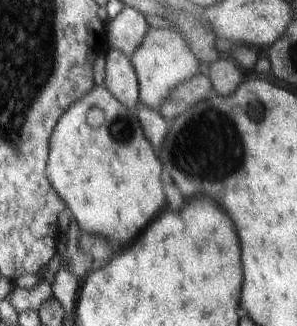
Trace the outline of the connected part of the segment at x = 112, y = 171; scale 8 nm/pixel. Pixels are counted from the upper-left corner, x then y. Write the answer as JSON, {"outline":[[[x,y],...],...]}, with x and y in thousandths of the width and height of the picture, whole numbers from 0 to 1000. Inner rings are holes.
{"outline":[[[323,264],[300,291],[293,291],[276,310],[266,310],[232,344],[219,350],[195,393],[185,402],[175,426],[175,482],[168,491],[168,555],[182,561],[185,580],[209,598],[212,613],[226,617],[229,635],[256,666],[263,687],[269,690],[276,715],[323,715],[340,724],[354,724],[374,739],[387,742],[387,733],[414,739],[414,745],[448,745],[468,721],[481,718],[502,699],[502,690],[549,653],[549,641],[562,635],[562,598],[549,586],[549,500],[542,488],[529,482],[522,469],[519,439],[488,414],[492,402],[475,383],[475,371],[465,365],[461,347],[448,347],[438,331],[428,331],[360,267]],[[313,334],[340,334],[354,350],[357,371],[340,390],[320,396],[306,377],[300,377],[300,347]]]}

